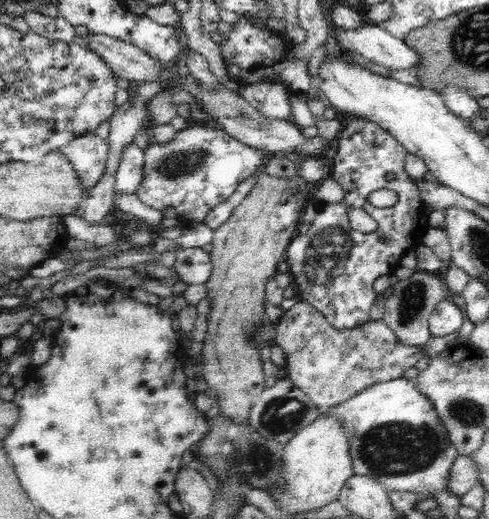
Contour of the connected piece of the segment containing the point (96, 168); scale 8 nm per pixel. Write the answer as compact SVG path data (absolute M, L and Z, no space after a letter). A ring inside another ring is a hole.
M87 131L81 137L74 138L68 145L60 148L60 151L73 163L73 168L79 175L79 182L83 185L83 193L87 193L87 198L90 197L94 186L102 177L108 150L108 143L95 131Z

